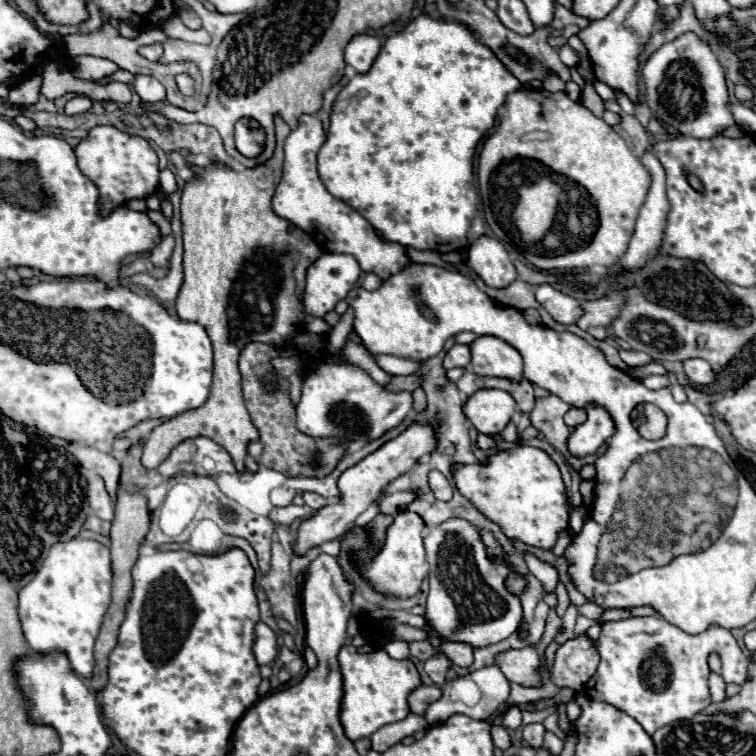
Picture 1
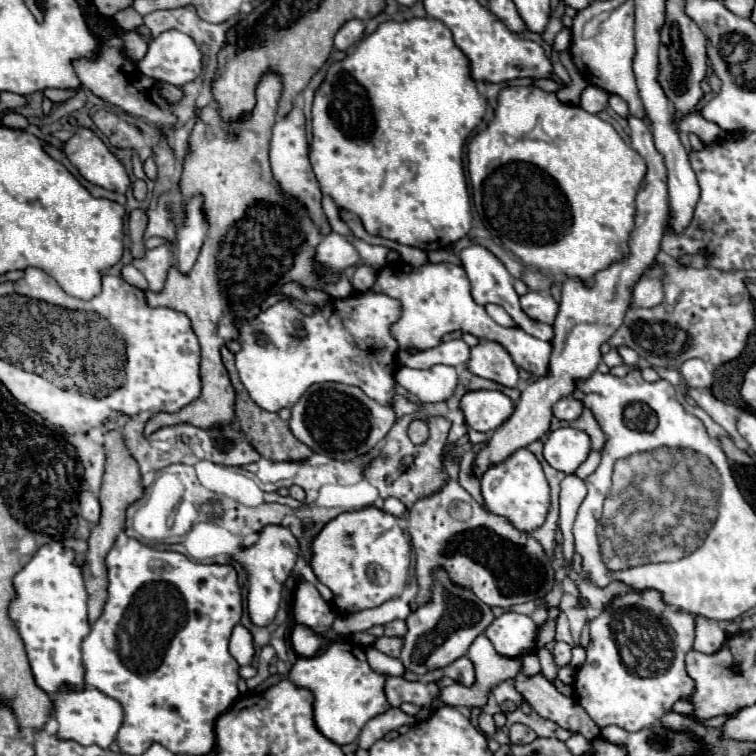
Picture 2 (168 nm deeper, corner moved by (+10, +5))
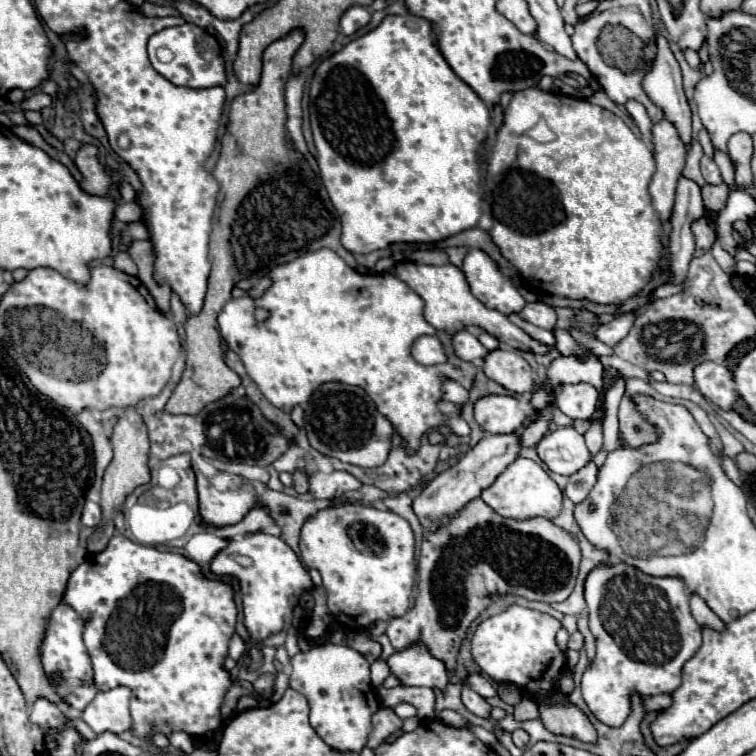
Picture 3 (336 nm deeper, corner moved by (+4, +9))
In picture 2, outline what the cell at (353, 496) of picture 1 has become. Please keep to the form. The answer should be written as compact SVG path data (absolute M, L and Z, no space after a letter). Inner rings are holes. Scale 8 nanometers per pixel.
M266 526L260 532L260 538L254 546L244 548L242 554L234 556L234 560L238 560L246 572L248 572L248 612L254 624L258 626L266 626L274 620L278 604L280 604L280 594L282 594L282 586L284 580L288 578L290 570L294 568L296 562L296 550L300 548L298 538L290 532L290 528L282 528L282 526Z

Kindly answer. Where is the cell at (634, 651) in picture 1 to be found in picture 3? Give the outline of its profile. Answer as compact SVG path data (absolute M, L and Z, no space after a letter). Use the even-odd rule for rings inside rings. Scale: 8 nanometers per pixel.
M620 560L598 564L584 582L584 598L588 606L590 630L596 636L596 660L582 676L582 696L590 712L606 726L618 728L630 714L630 694L672 694L682 680L682 666L702 644L698 622L690 614L688 590L684 580L676 576L648 576Z

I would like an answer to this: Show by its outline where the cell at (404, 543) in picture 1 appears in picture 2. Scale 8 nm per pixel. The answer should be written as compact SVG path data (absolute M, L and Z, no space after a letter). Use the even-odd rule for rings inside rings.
M376 506L358 510L358 512L344 512L338 518L334 518L314 538L312 550L314 550L314 558L310 566L314 574L318 576L318 580L336 594L334 604L340 610L340 614L354 614L366 608L376 608L392 598L398 598L404 586L404 580L408 578L408 570L410 570L408 568L410 566L410 542L404 536L404 530L400 528L400 520Z

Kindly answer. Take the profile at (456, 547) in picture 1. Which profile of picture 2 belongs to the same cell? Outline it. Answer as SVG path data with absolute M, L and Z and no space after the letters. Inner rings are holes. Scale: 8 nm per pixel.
M444 568L432 572L432 596L426 604L418 606L408 618L408 634L404 636L404 648L400 654L406 670L414 674L426 674L438 668L448 666L458 656L464 656L470 644L494 622L492 608L482 604L468 588L458 588L450 580L450 574Z

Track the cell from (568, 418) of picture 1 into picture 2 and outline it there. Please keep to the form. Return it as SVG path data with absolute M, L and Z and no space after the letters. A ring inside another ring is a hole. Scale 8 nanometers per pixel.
M566 396L566 398L562 398L562 400L558 400L558 402L554 404L552 412L554 412L554 416L556 416L558 420L572 422L572 420L576 420L576 418L580 416L582 408L584 408L584 406L582 406L580 400L576 400L576 398L572 398L572 396Z

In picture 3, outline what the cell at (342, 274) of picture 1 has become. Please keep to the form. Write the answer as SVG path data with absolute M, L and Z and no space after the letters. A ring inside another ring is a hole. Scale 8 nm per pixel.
M414 14L404 16L386 16L380 26L372 32L352 40L340 52L326 58L314 72L310 84L310 126L314 136L314 146L318 150L318 168L320 178L328 190L328 196L342 220L342 246L352 254L368 254L380 248L388 248L396 242L440 242L462 230L474 228L480 218L480 170L478 170L478 152L486 140L486 130L490 124L488 106L478 98L478 94L464 84L452 68L446 64L444 56L438 52L436 40L432 36L432 26L428 20Z

